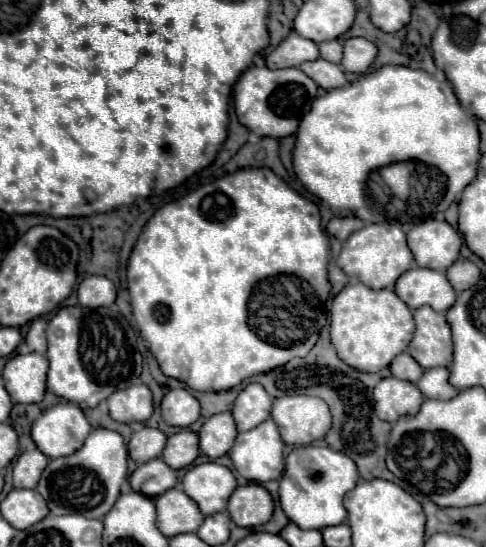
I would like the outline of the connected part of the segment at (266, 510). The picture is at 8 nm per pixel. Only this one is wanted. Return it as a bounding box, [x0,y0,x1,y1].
[228,483,274,527]

